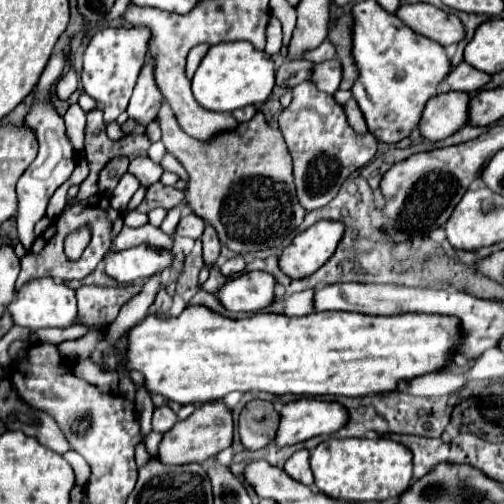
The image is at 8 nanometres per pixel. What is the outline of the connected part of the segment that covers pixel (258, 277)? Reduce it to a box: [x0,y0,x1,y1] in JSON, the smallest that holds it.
[219,271,275,313]

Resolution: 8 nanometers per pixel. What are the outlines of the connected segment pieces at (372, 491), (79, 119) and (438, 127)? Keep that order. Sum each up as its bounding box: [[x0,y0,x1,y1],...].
[[311,439,413,503],[65,103,85,151],[419,91,469,141]]

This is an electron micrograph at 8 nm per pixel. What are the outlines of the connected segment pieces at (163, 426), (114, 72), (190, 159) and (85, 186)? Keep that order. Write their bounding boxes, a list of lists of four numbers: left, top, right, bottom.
[[153,405,177,433],[81,27,151,123],[155,101,305,255],[73,165,105,203]]

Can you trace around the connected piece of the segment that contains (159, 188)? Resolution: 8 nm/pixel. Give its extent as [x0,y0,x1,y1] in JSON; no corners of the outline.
[137,183,185,213]

